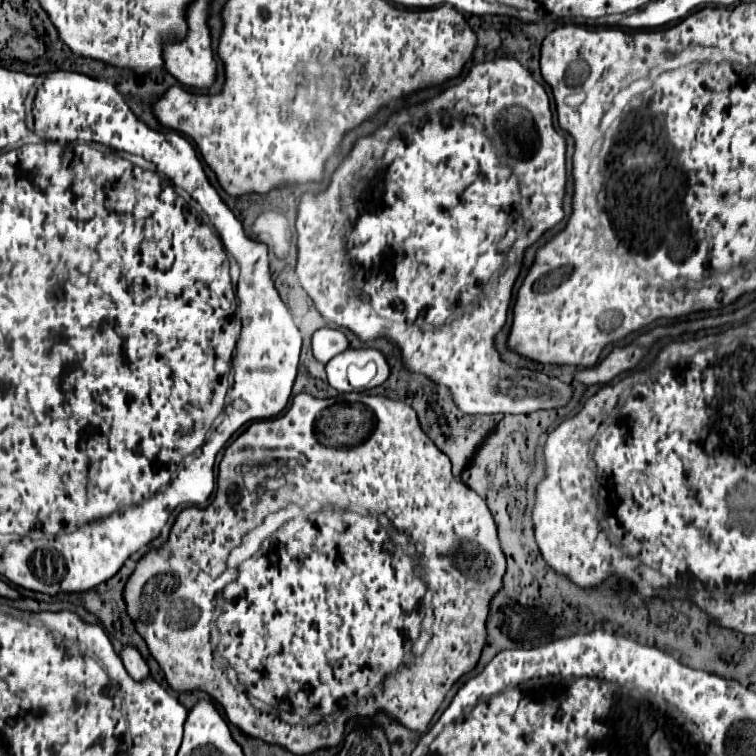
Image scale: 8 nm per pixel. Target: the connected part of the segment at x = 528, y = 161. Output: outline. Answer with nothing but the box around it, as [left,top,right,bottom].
[296,57,572,415]

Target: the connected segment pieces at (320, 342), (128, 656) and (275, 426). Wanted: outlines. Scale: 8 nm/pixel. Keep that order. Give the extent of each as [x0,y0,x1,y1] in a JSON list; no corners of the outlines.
[[312,329,348,363],[120,645,148,679],[124,393,506,755]]

